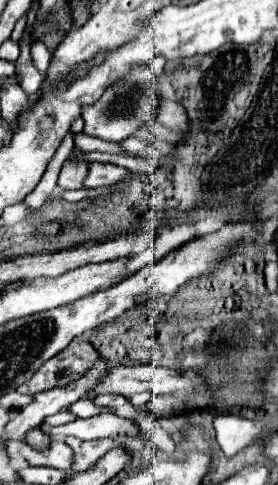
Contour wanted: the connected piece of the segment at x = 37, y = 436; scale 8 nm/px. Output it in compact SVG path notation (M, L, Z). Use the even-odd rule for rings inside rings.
M32 429L30 433L26 433L26 445L30 445L36 451L46 451L50 447L50 435L46 435L42 429Z

